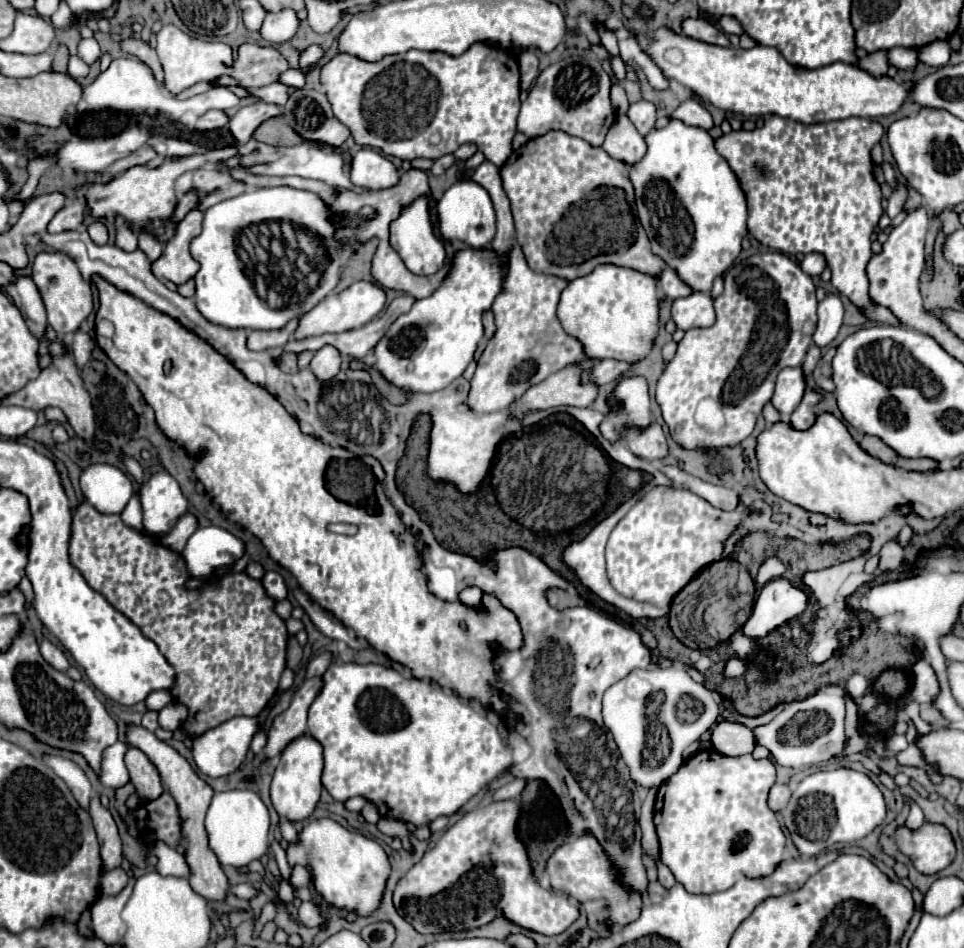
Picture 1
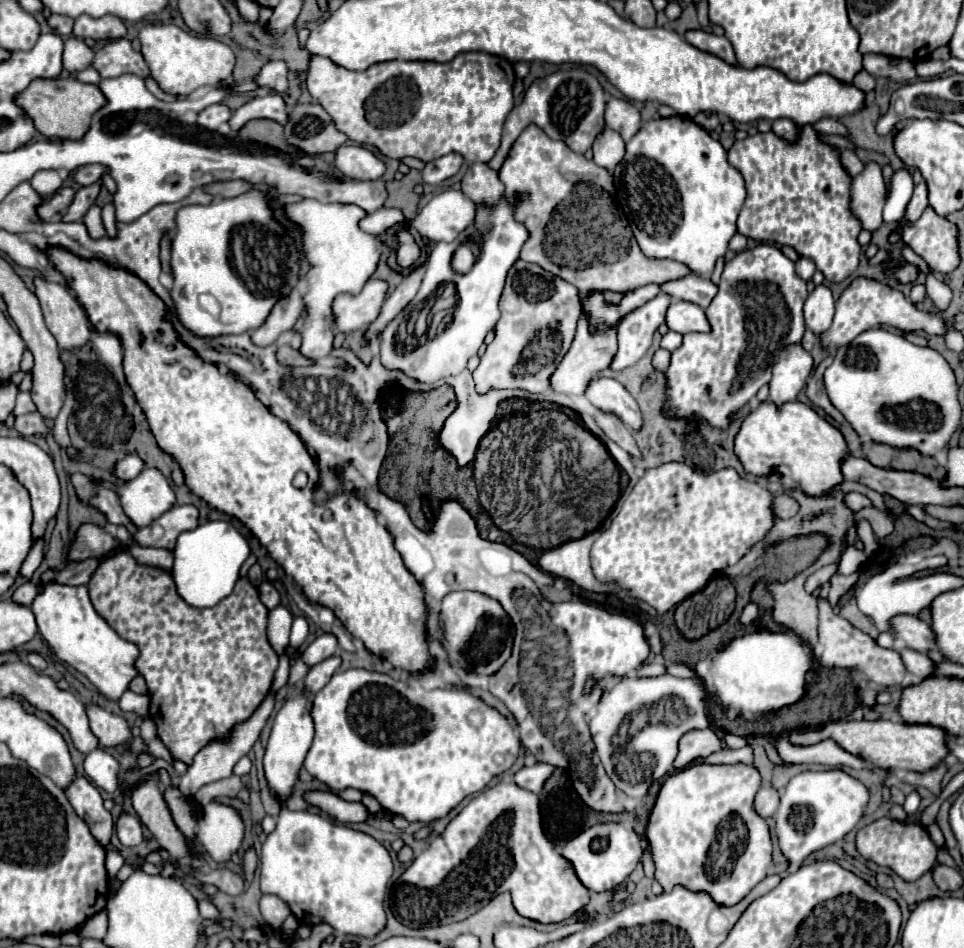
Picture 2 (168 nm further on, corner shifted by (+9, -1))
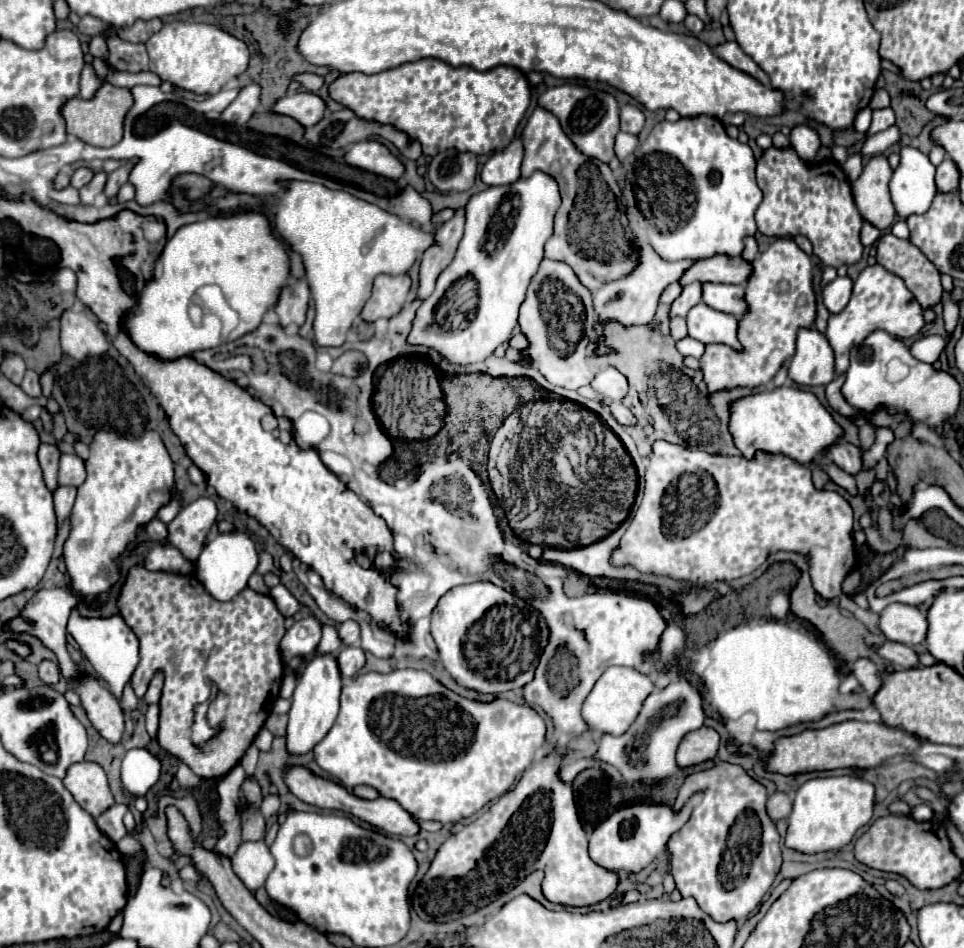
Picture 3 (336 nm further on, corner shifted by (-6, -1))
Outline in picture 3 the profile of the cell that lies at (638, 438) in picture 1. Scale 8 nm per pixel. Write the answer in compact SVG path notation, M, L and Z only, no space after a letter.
M611 366L605 368L603 372L599 372L599 374L593 378L591 386L593 386L599 394L603 394L603 396L607 396L607 398L611 398L611 400L621 400L621 398L625 398L625 396L627 396L627 390L629 390L627 378L625 378L619 370L615 370L615 368L611 368Z

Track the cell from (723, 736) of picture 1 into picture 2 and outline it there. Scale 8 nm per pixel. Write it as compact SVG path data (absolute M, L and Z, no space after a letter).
M712 728L690 730L678 742L678 754L674 760L674 768L684 768L698 758L706 758L720 750L720 740Z

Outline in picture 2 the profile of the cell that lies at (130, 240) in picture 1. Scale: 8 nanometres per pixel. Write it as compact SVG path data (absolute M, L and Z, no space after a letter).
M112 202L102 208L102 222L104 222L106 234L114 236L116 234L116 218L114 218L114 204Z

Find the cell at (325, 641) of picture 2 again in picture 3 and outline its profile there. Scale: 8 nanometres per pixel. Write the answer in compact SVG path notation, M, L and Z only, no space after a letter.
M347 620L347 622L343 622L343 624L339 626L337 634L339 634L339 638L341 638L343 644L355 646L355 644L359 642L359 624L353 622L353 620Z

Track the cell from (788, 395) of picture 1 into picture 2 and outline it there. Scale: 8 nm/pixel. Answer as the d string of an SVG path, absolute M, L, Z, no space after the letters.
M790 344L780 352L780 360L774 364L770 380L770 400L776 406L796 400L798 392L806 386L806 380L814 368L812 354L802 344Z

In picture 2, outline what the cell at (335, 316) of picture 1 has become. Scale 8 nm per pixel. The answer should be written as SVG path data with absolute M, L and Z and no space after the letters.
M368 280L358 296L340 294L334 304L334 316L336 316L336 328L344 334L368 328L380 314L382 302L386 298L388 284L384 280Z

